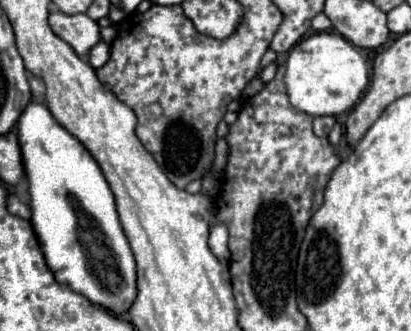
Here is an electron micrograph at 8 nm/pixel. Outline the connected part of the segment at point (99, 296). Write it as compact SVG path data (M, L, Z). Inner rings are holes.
M30 102L24 108L16 128L22 150L22 164L28 180L32 210L30 222L44 250L48 268L54 272L54 278L58 282L68 284L74 292L84 294L86 298L94 298L92 300L94 304L104 306L106 310L112 310L116 314L126 312L136 296L136 262L116 214L114 194L110 192L110 186L106 184L102 170L98 168L96 160L90 156L86 146L78 138L74 138L68 130L64 130L54 120L50 110L38 102Z

